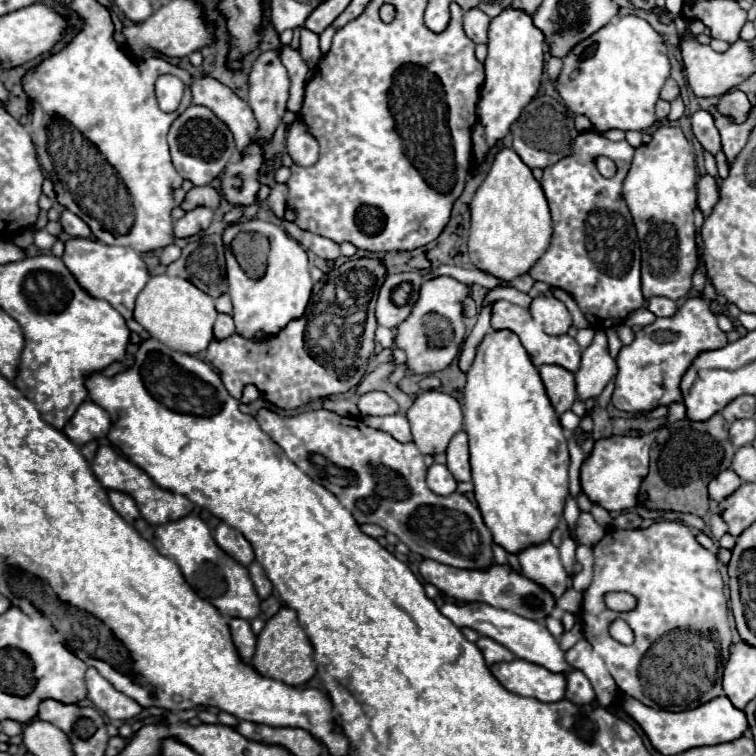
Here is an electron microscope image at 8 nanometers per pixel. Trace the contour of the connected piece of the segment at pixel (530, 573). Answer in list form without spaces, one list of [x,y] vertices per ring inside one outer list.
[[[545,541],[541,545],[527,547],[519,553],[519,563],[523,567],[523,575],[537,585],[545,587],[551,595],[557,595],[557,599],[567,589],[567,573],[559,559],[559,549]]]

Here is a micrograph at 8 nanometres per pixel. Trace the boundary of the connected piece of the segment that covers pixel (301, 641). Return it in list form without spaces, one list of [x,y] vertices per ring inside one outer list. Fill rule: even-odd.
[[[280,597],[281,609],[277,615],[273,615],[263,631],[257,635],[257,651],[251,659],[253,667],[265,675],[265,677],[271,677],[271,679],[277,679],[277,681],[283,681],[287,685],[295,685],[295,687],[301,687],[306,685],[317,674],[317,665],[313,661],[313,647],[311,647],[311,641],[309,637],[305,635],[305,631],[301,629],[299,621],[297,621],[297,613],[285,605]]]

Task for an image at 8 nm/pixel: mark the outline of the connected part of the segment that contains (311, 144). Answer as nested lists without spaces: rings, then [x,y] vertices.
[[[295,119],[287,131],[287,153],[297,165],[313,165],[319,159],[319,145],[305,131],[305,123]]]

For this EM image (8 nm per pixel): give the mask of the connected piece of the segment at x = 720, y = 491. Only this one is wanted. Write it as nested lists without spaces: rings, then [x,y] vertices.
[[[727,469],[721,471],[721,475],[717,475],[711,483],[709,483],[709,497],[715,501],[723,501],[725,497],[729,497],[733,491],[737,491],[737,487],[741,485],[741,479],[735,471]]]

